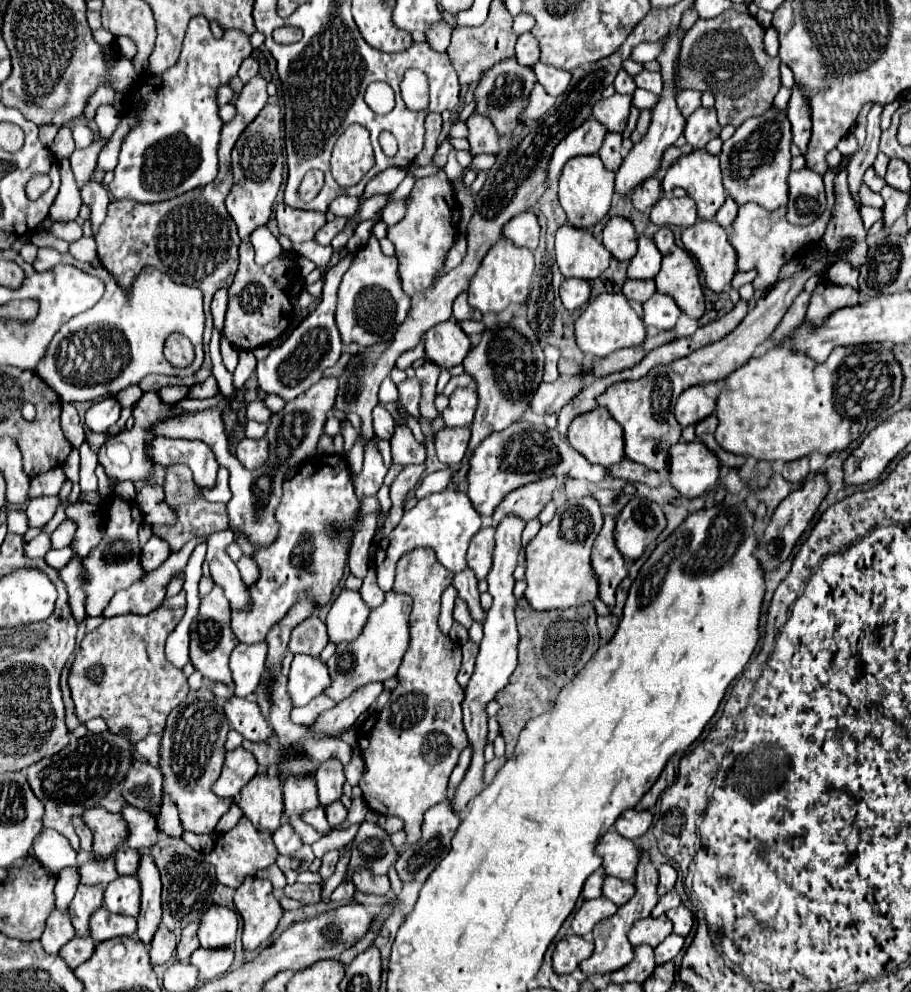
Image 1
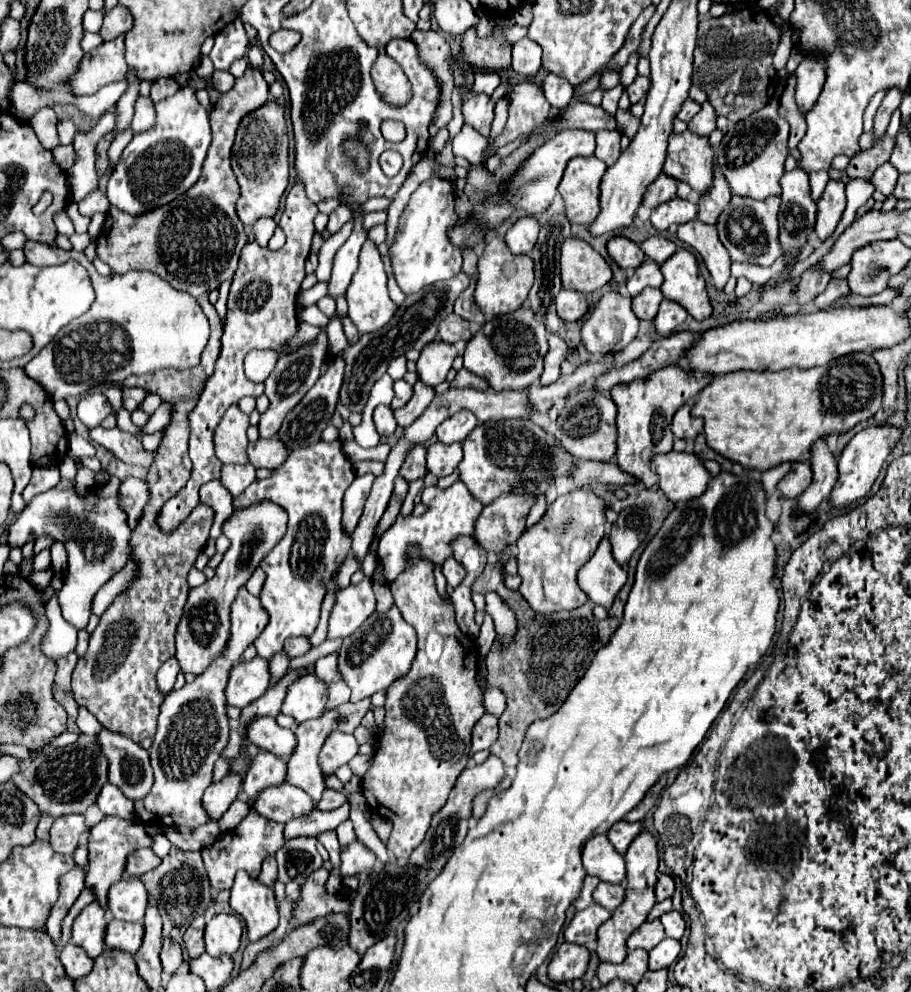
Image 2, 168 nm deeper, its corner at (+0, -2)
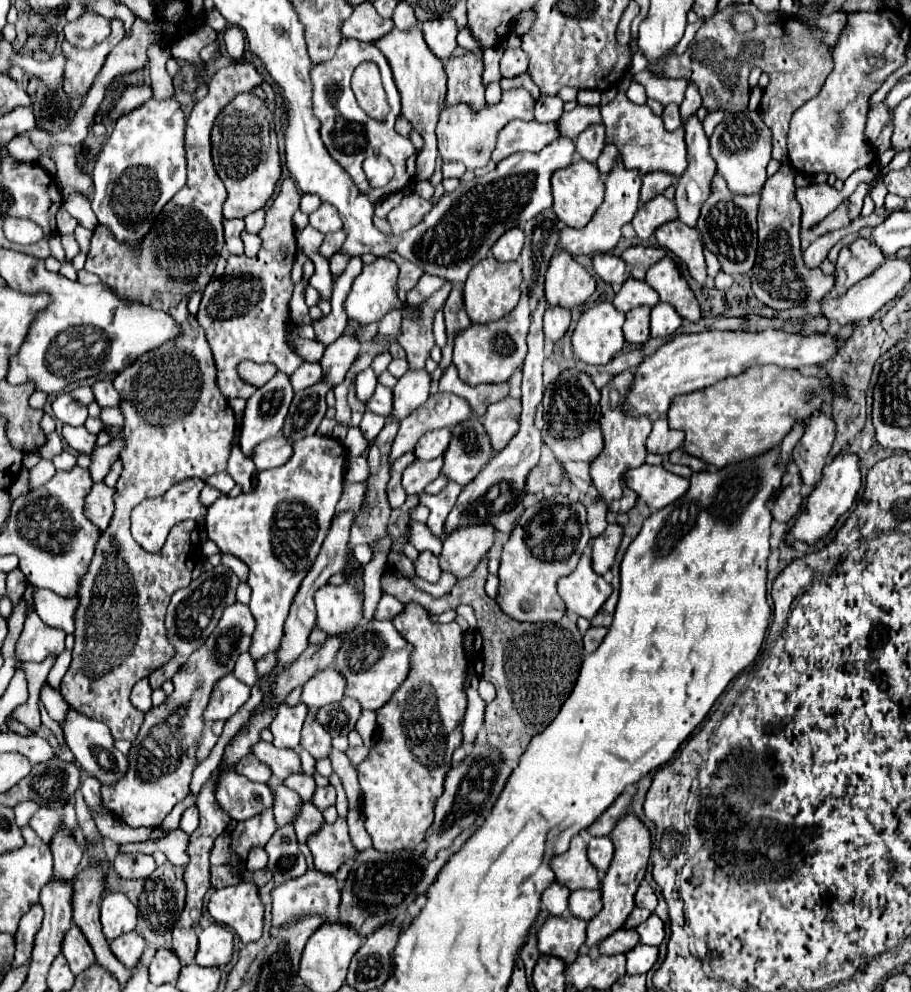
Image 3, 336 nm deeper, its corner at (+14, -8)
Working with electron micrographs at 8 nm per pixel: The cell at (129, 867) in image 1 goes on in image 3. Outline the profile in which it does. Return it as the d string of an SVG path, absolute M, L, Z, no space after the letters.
M118 853L114 869L124 879L148 879L156 869L156 861L144 853Z

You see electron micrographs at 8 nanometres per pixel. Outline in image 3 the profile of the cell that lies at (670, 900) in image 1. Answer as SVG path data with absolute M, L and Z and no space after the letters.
M636 907L636 909L628 915L624 927L626 927L626 929L634 929L634 927L638 927L638 923L642 923L644 919L648 919L648 915L650 915L648 909L638 909L638 907Z

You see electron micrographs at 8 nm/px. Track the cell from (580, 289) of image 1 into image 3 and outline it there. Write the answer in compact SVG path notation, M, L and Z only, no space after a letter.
M548 307L544 313L544 337L558 341L570 327L570 311L564 307Z

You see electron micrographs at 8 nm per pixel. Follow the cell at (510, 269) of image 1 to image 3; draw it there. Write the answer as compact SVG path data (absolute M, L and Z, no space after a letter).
M488 255L482 263L478 263L470 271L464 285L464 307L472 323L490 323L508 315L520 299L520 283L522 283L522 273L516 261L500 263L492 255Z

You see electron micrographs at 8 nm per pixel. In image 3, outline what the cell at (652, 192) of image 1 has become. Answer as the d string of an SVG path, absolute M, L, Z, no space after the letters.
M654 171L654 173L646 173L646 175L642 175L640 201L642 201L642 203L646 203L646 201L650 201L652 197L656 197L656 195L664 193L664 189L666 189L666 187L670 187L674 179L676 179L674 175L664 173L664 171L662 171L662 173L660 173L660 171Z

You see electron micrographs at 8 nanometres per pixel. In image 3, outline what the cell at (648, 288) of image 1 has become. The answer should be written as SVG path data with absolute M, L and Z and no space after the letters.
M636 307L626 313L624 337L634 345L644 345L650 339L650 307Z

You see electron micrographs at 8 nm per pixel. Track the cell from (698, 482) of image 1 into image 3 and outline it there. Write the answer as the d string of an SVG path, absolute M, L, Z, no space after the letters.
M640 465L630 469L626 471L624 481L650 509L662 509L674 503L688 489L688 479L662 469L662 465Z

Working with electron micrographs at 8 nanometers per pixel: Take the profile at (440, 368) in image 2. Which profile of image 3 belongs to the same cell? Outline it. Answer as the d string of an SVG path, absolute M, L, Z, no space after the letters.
M426 371L404 373L394 387L392 411L388 417L398 423L406 419L406 415L416 411L428 399L428 389L430 389L430 375Z

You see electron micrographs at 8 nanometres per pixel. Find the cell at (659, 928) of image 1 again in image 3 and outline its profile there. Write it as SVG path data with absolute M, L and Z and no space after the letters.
M622 927L622 929L614 931L612 935L608 935L606 941L602 941L602 943L598 945L598 951L600 951L602 955L628 953L630 949L636 947L638 941L640 941L640 939L638 939L636 929L624 929L624 927Z

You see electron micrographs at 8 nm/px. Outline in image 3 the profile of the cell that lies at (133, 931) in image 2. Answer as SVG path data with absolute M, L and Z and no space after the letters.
M130 931L130 933L126 933L126 935L118 937L118 939L114 939L114 941L110 943L110 949L112 949L112 953L118 957L118 961L122 961L126 967L134 969L134 967L138 967L138 963L142 963L142 959L144 959L146 941L144 941L138 933Z

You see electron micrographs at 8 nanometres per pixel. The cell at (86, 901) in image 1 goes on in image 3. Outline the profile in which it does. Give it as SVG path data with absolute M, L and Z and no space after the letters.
M72 925L72 929L64 937L62 955L66 957L74 975L82 973L84 969L94 965L94 961L96 961L92 947L86 943L86 937L82 935L82 931L76 925Z

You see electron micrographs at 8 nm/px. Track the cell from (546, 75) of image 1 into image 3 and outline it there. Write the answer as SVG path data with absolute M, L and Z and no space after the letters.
M540 97L536 101L536 109L534 109L534 119L540 123L554 123L560 119L562 115L562 99L560 97Z

